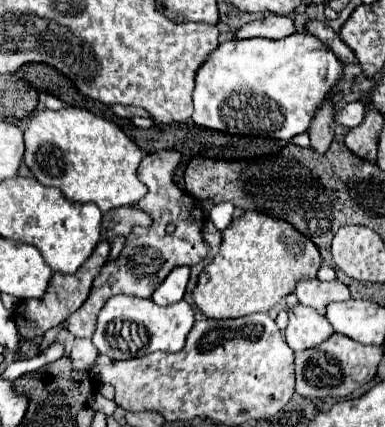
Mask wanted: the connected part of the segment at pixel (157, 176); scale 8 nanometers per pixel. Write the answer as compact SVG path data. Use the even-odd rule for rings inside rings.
M156 151L156 153L142 157L140 167L138 167L138 179L148 187L148 193L138 203L138 209L152 215L152 225L132 229L132 233L128 235L126 243L124 243L122 253L114 261L110 261L102 267L100 275L94 279L92 291L90 291L88 299L84 301L84 305L76 313L72 313L72 317L66 321L66 329L74 337L92 339L98 313L110 297L114 297L118 293L150 297L154 293L154 289L166 279L166 275L174 267L180 267L180 265L192 267L206 257L206 253L210 249L202 237L206 215L204 215L200 203L186 191L178 189L176 183L172 181L172 173L174 173L178 161L180 161L178 151ZM168 223L176 225L174 233L166 233Z

